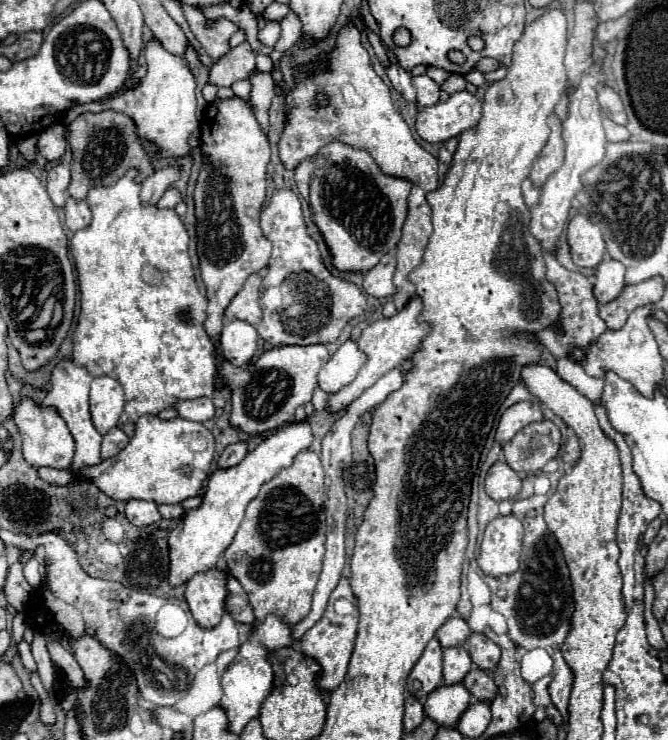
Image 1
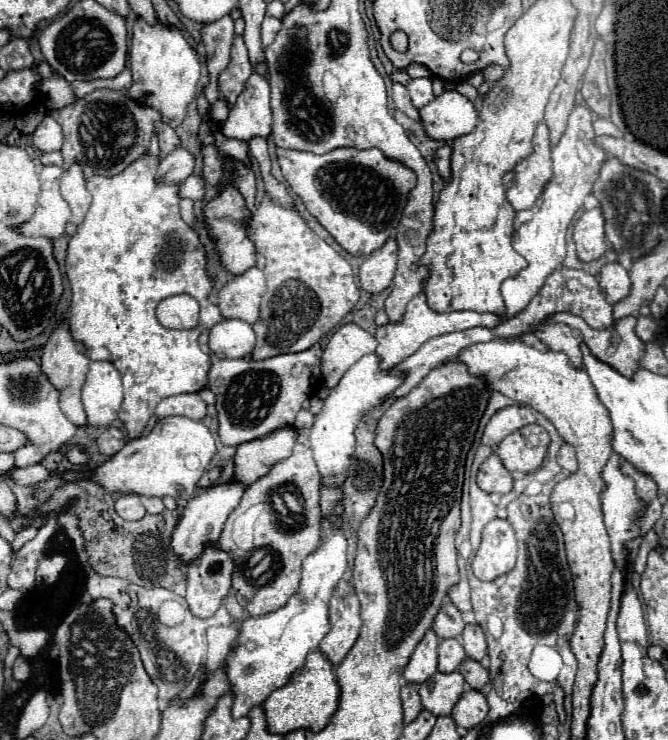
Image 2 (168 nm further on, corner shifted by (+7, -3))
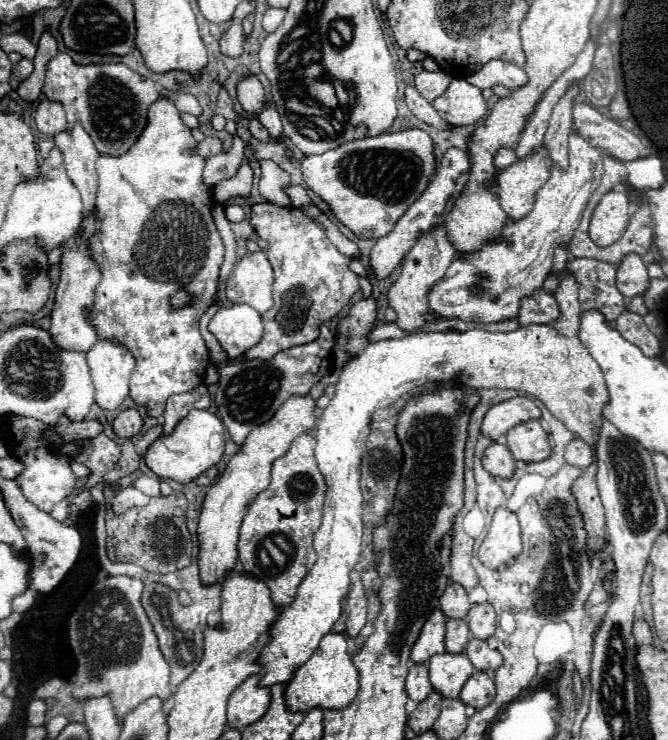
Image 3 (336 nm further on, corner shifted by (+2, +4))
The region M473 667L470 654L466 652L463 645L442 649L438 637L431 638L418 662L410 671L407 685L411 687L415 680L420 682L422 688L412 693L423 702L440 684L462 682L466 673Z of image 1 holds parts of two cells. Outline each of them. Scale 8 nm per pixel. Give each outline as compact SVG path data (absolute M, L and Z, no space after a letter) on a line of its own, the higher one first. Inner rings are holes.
M438 637L428 641L426 649L408 675L408 687L411 687L415 680L420 682L422 688L412 693L413 696L419 697L421 702L425 701L432 690L443 683L443 649Z
M463 645L443 649L443 683L456 684L462 682L466 673L474 667L469 652Z

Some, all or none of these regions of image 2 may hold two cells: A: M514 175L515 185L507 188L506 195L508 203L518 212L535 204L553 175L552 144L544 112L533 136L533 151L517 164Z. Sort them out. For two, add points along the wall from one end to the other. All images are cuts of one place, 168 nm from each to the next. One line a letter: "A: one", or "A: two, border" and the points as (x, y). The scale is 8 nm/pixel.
A: one

